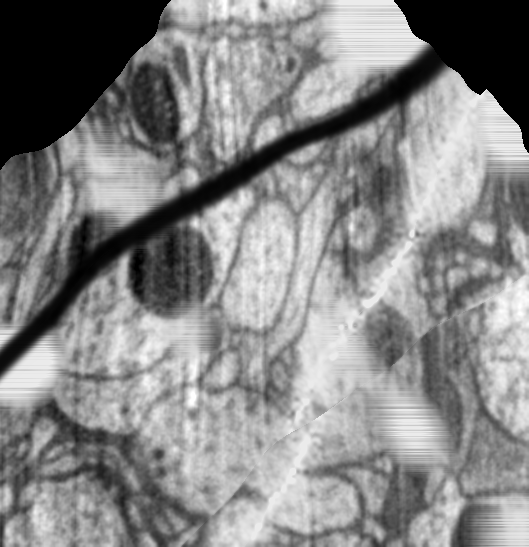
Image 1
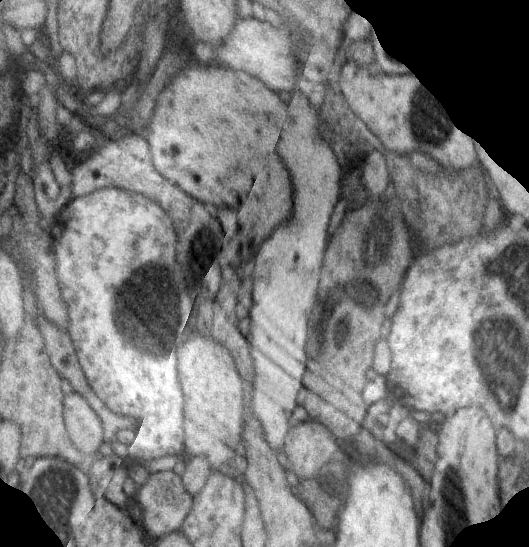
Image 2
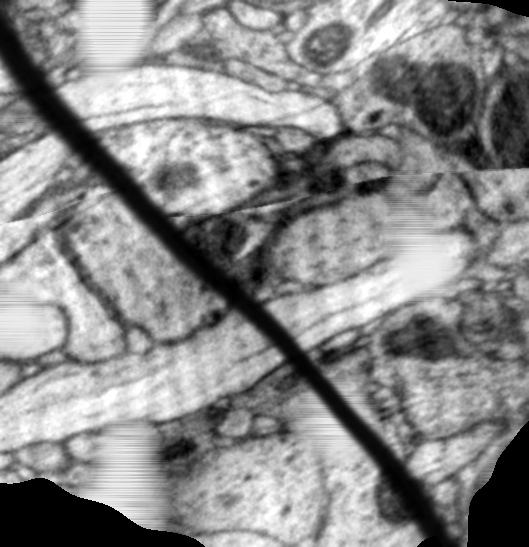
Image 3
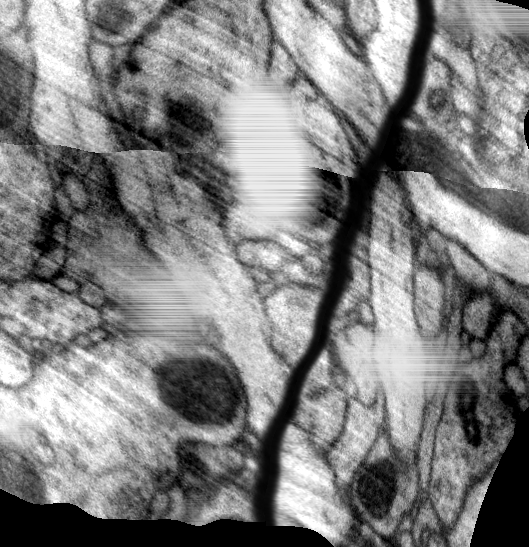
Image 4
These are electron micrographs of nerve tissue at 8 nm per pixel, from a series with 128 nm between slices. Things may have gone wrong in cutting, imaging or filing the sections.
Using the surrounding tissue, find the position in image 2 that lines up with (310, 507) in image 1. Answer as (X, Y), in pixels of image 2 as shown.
(283, 58)

